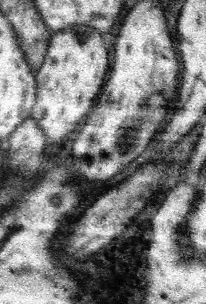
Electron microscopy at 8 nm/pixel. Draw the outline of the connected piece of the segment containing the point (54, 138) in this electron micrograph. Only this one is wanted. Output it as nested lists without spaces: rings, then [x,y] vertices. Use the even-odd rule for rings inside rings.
[[[75,24],[50,36],[45,60],[35,75],[37,98],[30,112],[45,136],[47,147],[62,142],[77,124],[85,121],[108,78],[107,72],[107,49],[97,30],[87,24]]]

